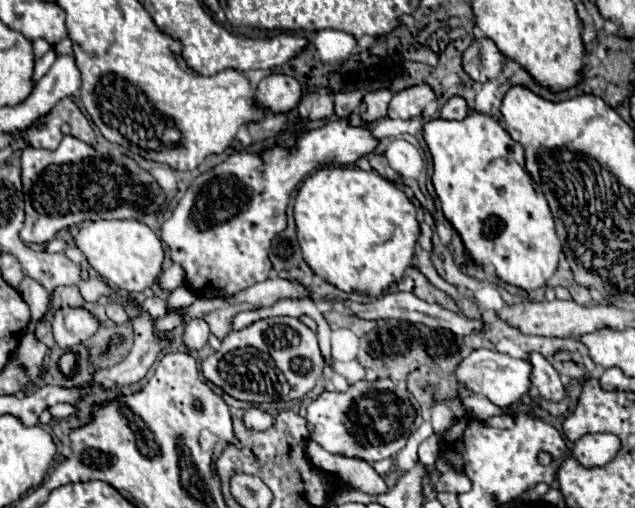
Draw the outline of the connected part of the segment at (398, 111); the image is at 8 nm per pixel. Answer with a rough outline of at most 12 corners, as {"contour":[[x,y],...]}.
{"contour":[[426,84],[396,94],[388,118],[410,120],[436,100]]}

